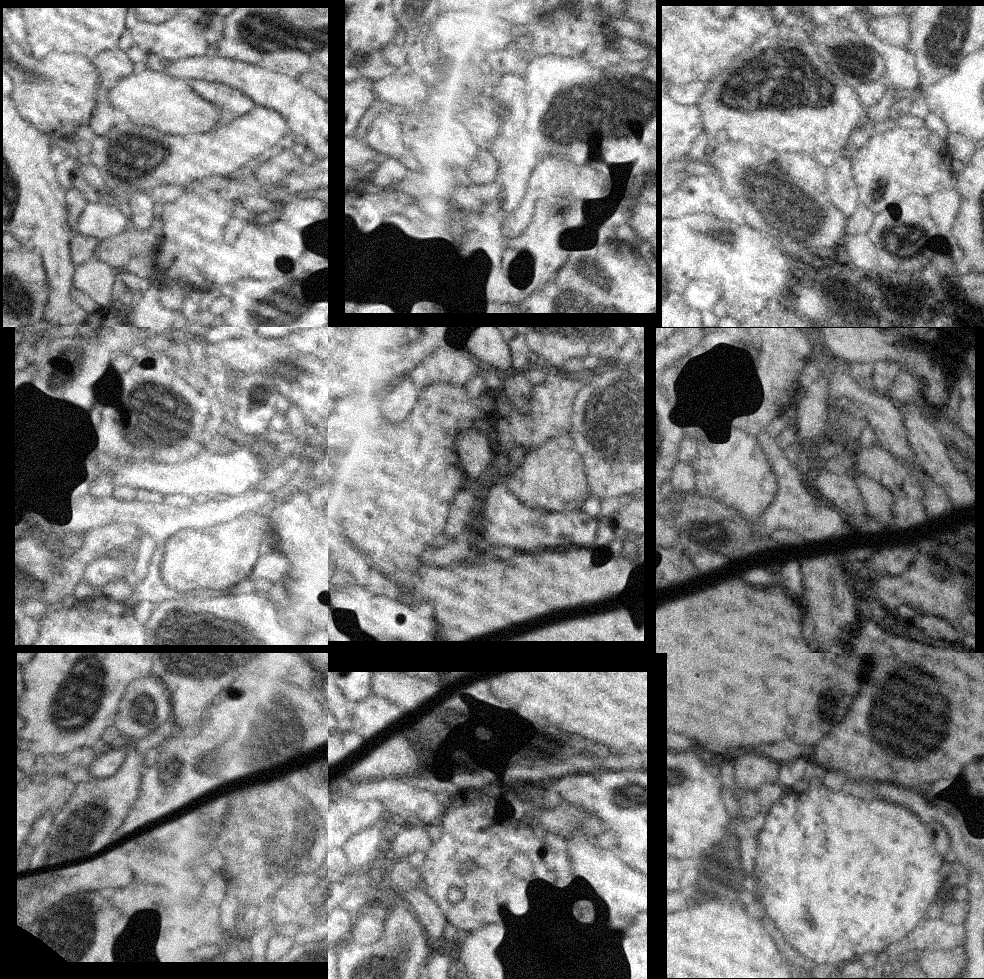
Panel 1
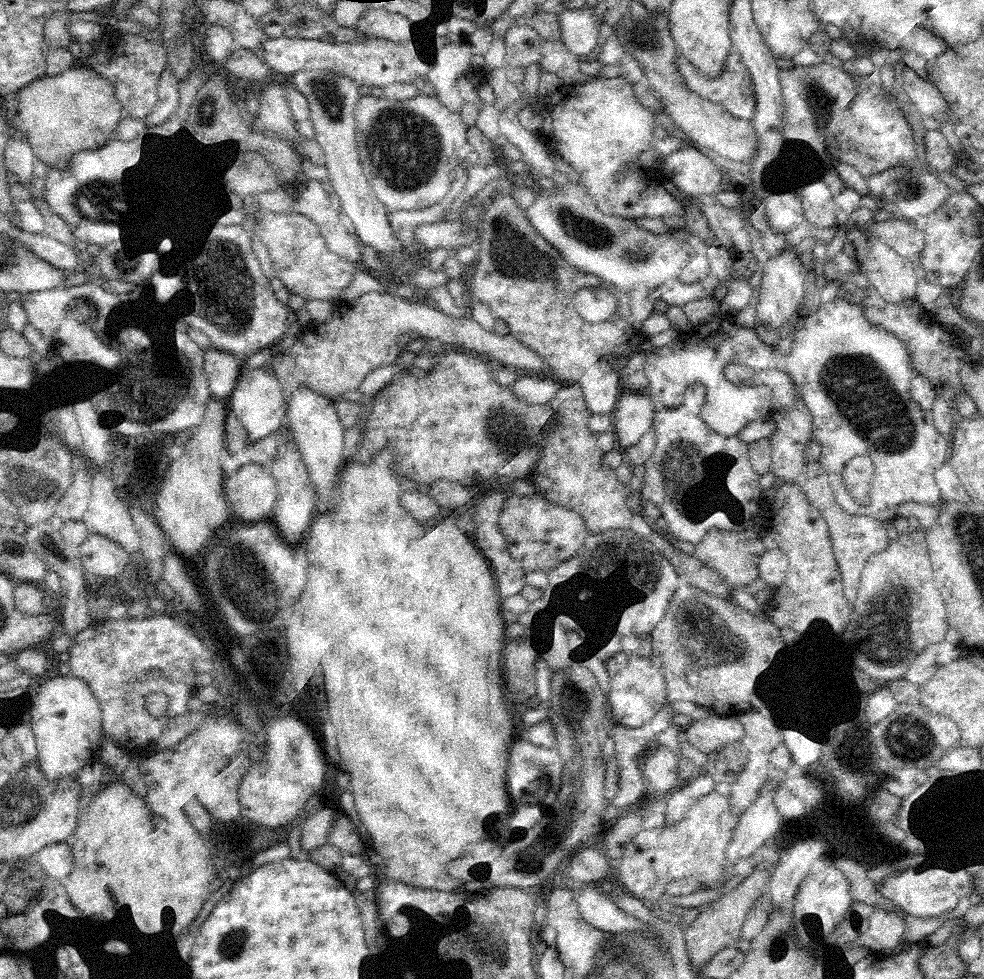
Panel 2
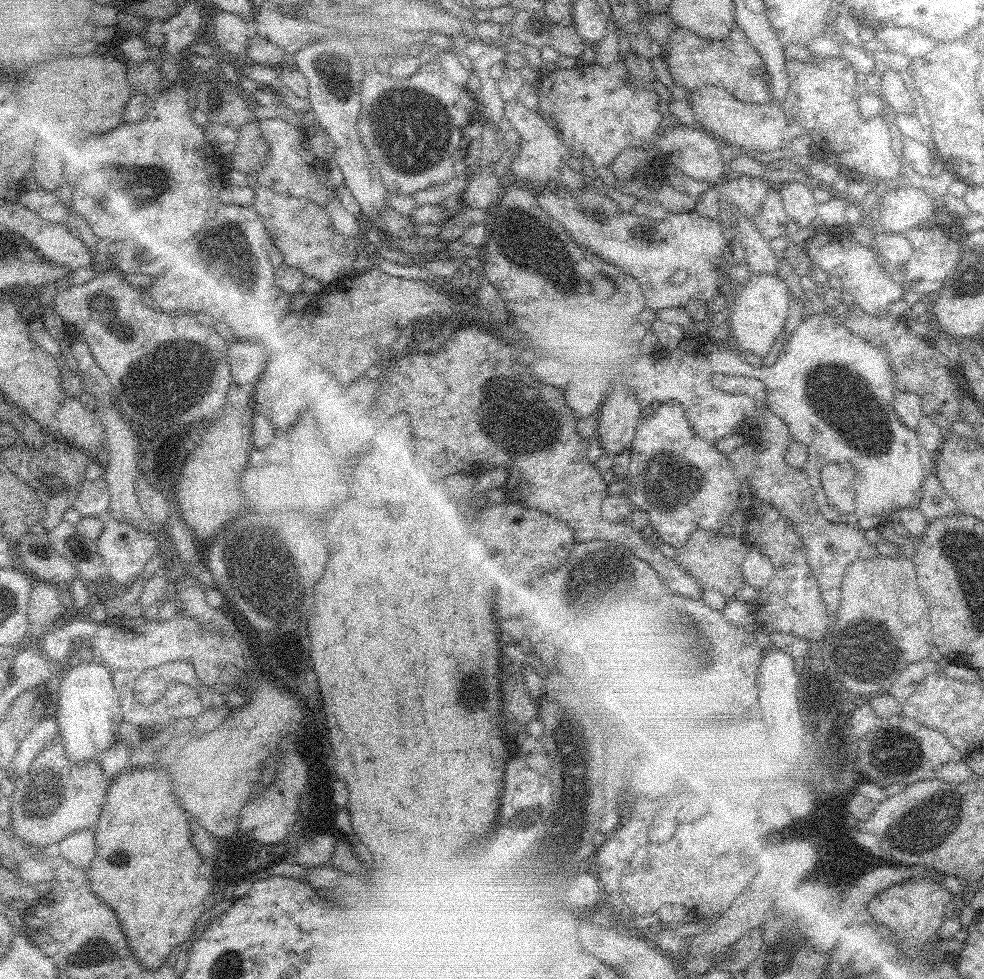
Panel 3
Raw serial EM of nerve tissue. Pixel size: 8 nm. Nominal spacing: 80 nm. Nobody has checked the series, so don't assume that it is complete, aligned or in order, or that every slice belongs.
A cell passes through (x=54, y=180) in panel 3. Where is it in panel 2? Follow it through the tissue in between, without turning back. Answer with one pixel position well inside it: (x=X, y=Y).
(x=20, y=157)

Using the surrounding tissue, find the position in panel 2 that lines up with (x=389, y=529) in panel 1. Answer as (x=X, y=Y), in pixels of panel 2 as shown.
(x=399, y=431)

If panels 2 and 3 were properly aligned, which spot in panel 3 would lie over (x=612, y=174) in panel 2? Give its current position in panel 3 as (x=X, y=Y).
(x=617, y=154)

